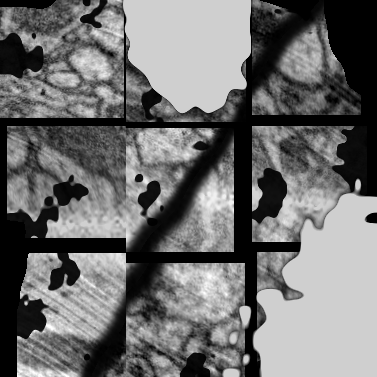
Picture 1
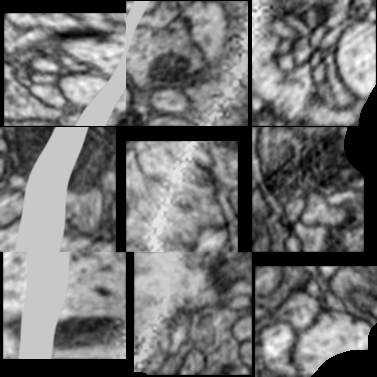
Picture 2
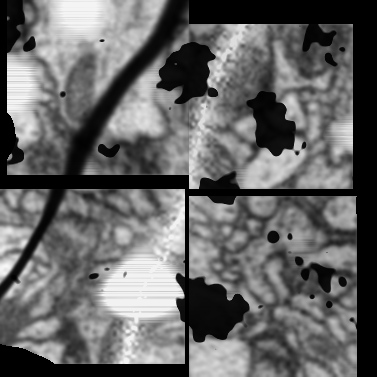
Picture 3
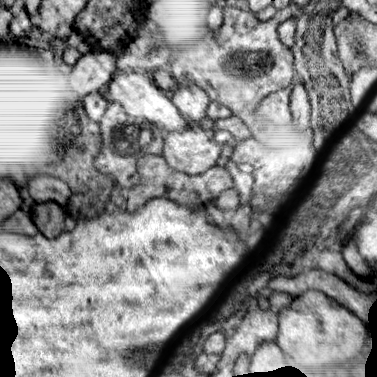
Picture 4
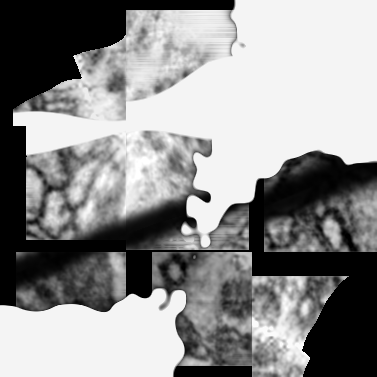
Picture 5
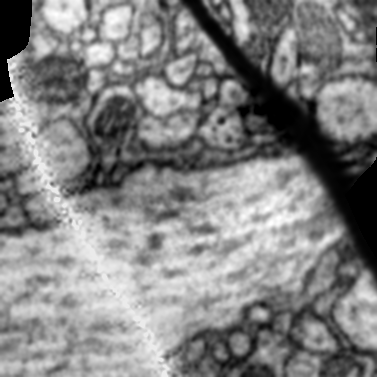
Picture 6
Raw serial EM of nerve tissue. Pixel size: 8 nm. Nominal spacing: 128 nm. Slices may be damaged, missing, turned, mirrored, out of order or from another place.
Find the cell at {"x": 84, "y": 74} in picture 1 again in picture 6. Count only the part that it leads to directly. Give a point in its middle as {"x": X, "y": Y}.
{"x": 157, "y": 97}

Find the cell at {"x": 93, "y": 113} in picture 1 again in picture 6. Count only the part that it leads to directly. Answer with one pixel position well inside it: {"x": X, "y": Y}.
{"x": 97, "y": 79}

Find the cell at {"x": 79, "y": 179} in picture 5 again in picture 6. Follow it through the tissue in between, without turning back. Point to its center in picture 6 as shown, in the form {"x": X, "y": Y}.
{"x": 282, "y": 322}

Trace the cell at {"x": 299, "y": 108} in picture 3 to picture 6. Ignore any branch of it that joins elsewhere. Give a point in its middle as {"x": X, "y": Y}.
{"x": 97, "y": 54}

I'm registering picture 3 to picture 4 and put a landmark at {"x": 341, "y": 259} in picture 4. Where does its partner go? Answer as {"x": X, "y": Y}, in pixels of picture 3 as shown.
{"x": 34, "y": 327}

